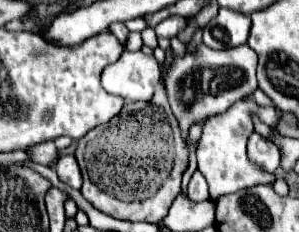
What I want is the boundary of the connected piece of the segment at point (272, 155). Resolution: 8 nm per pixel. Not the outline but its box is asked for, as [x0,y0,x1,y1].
[247,133,279,173]

